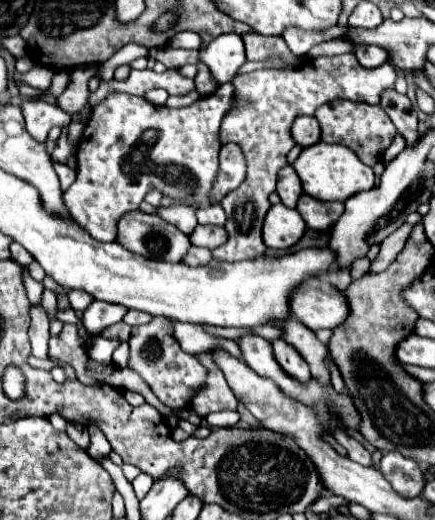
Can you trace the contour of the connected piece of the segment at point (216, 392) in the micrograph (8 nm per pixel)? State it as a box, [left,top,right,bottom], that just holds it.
[190,351,238,417]

